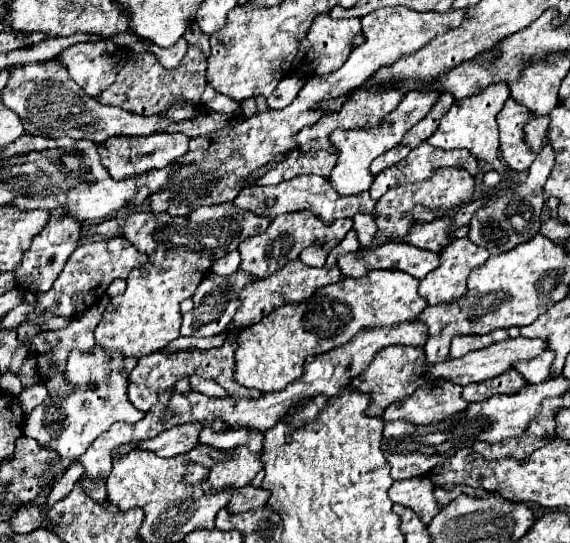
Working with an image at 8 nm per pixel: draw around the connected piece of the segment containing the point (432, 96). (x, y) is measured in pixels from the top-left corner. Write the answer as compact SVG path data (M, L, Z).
M416 89L416 91L408 91L404 95L404 99L400 101L400 107L396 107L392 111L392 115L386 117L386 123L382 123L382 127L374 127L374 131L358 131L358 129L338 129L330 135L330 141L334 143L334 147L338 147L340 151L340 157L338 157L338 163L336 167L332 169L328 181L330 185L340 193L340 195L356 195L356 193L362 193L362 191L368 191L370 189L370 183L372 183L372 173L368 171L370 169L370 163L372 159L376 159L378 155L382 155L384 151L392 149L394 145L398 145L404 137L404 133L414 127L420 119L424 119L424 115L428 115L428 111L434 107L434 103L438 101L440 97L440 91L428 91L428 89Z

